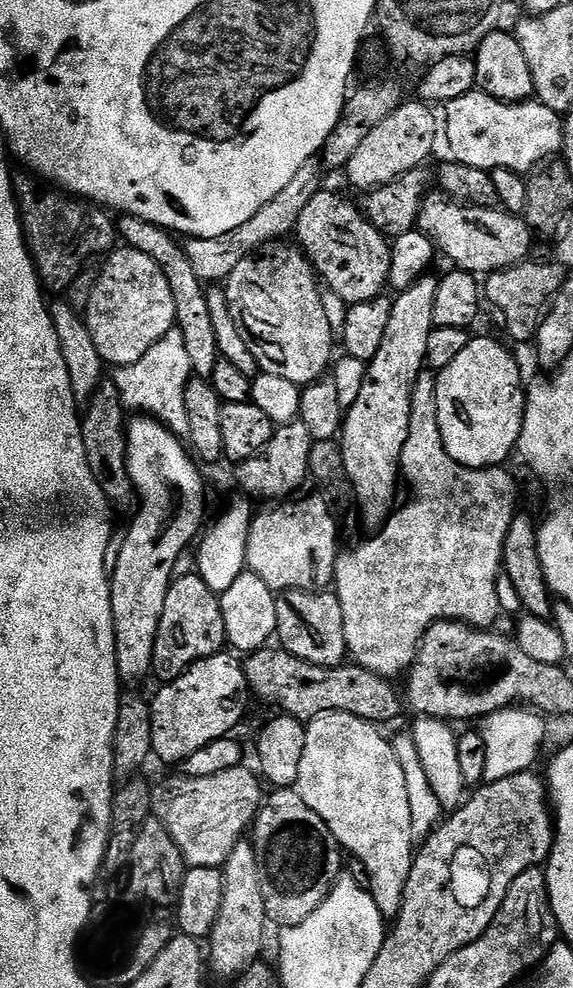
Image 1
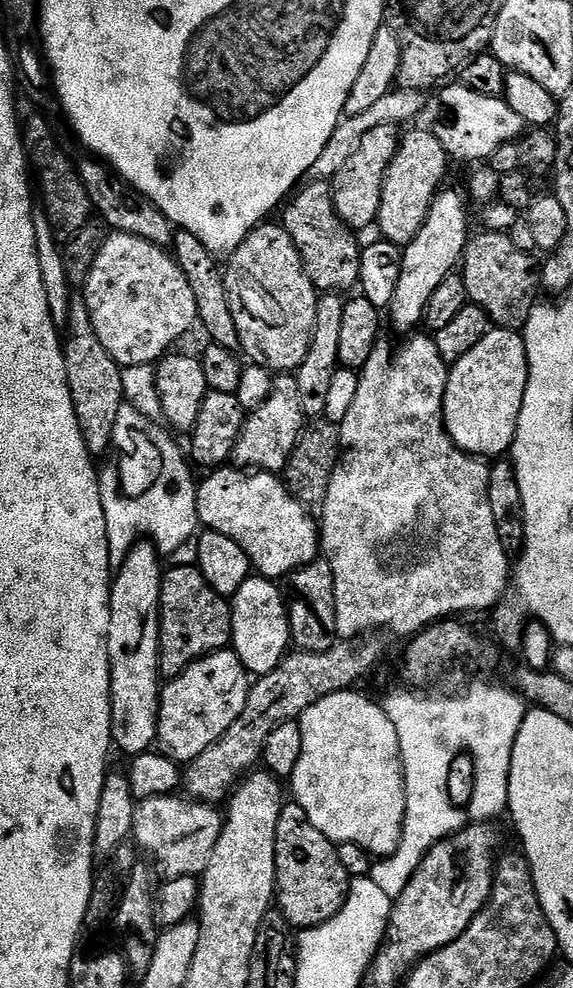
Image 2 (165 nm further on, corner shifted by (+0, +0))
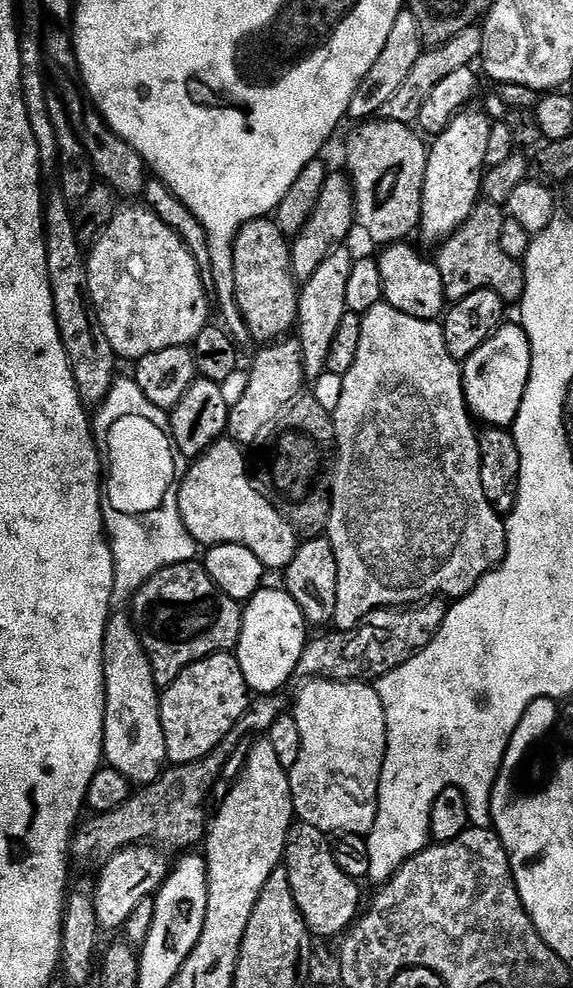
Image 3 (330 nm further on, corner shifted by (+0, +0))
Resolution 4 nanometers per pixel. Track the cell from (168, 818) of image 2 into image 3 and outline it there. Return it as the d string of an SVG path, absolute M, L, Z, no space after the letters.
M133 846L116 852L113 856L103 861L100 876L95 877L96 897L96 918L101 929L116 928L123 929L126 918L142 898L152 896L159 892L170 871L170 860L163 856L161 849L156 846Z

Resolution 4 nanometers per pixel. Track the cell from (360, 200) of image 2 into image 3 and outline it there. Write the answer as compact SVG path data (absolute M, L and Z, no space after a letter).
M329 171L326 186L322 186L322 194L318 194L318 202L301 232L297 232L291 241L292 275L297 281L309 280L318 271L318 266L326 262L326 258L335 248L341 247L351 234L356 223L356 195L352 193L352 181L343 171Z

